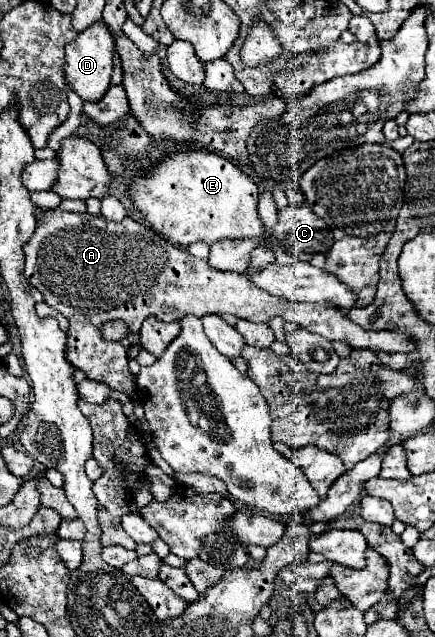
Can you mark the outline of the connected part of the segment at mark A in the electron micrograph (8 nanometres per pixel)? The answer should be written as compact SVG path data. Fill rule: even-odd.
M48 209L40 217L40 225L34 237L28 241L26 249L26 269L24 275L36 289L46 289L46 303L66 315L70 321L68 329L68 361L82 369L88 379L104 381L112 389L126 393L130 399L136 397L136 381L128 369L126 351L130 345L138 343L138 333L142 321L148 315L156 315L162 321L182 319L186 315L204 317L208 313L232 313L240 319L248 319L254 323L268 323L272 317L282 317L288 323L298 323L300 327L308 329L310 333L322 335L328 341L342 341L352 349L370 349L370 351L396 351L396 353L410 353L414 349L414 341L410 337L402 337L402 333L394 331L370 331L354 325L348 321L346 313L338 307L324 305L324 303L296 303L286 301L282 297L274 297L256 285L250 285L248 275L244 273L226 273L214 271L208 267L206 259L196 259L188 251L178 249L170 241L162 239L154 229L126 217L126 221L112 223L106 221L102 215L90 213L64 213L60 209ZM106 321L124 321L128 325L128 335L120 341L108 341L100 335L100 327Z

